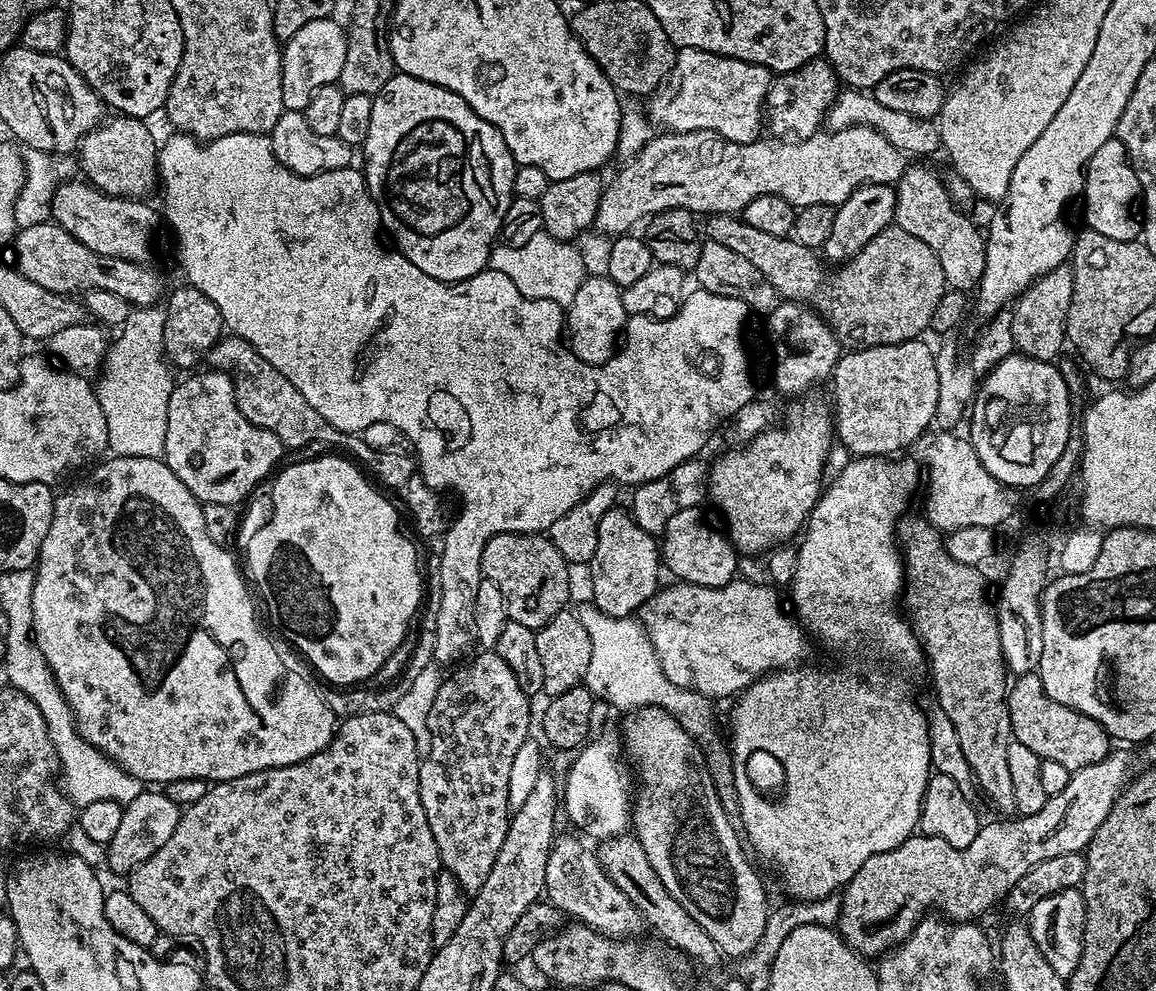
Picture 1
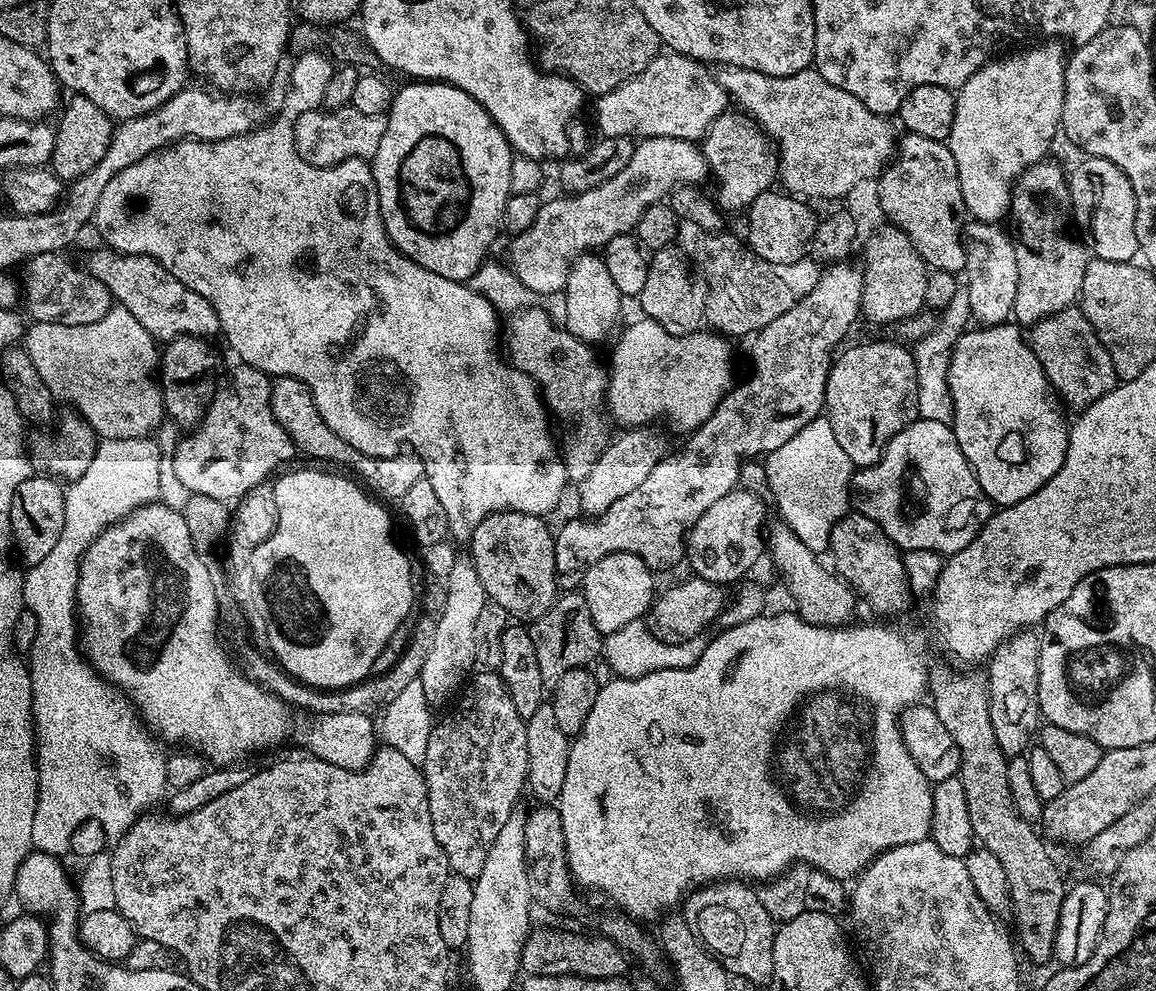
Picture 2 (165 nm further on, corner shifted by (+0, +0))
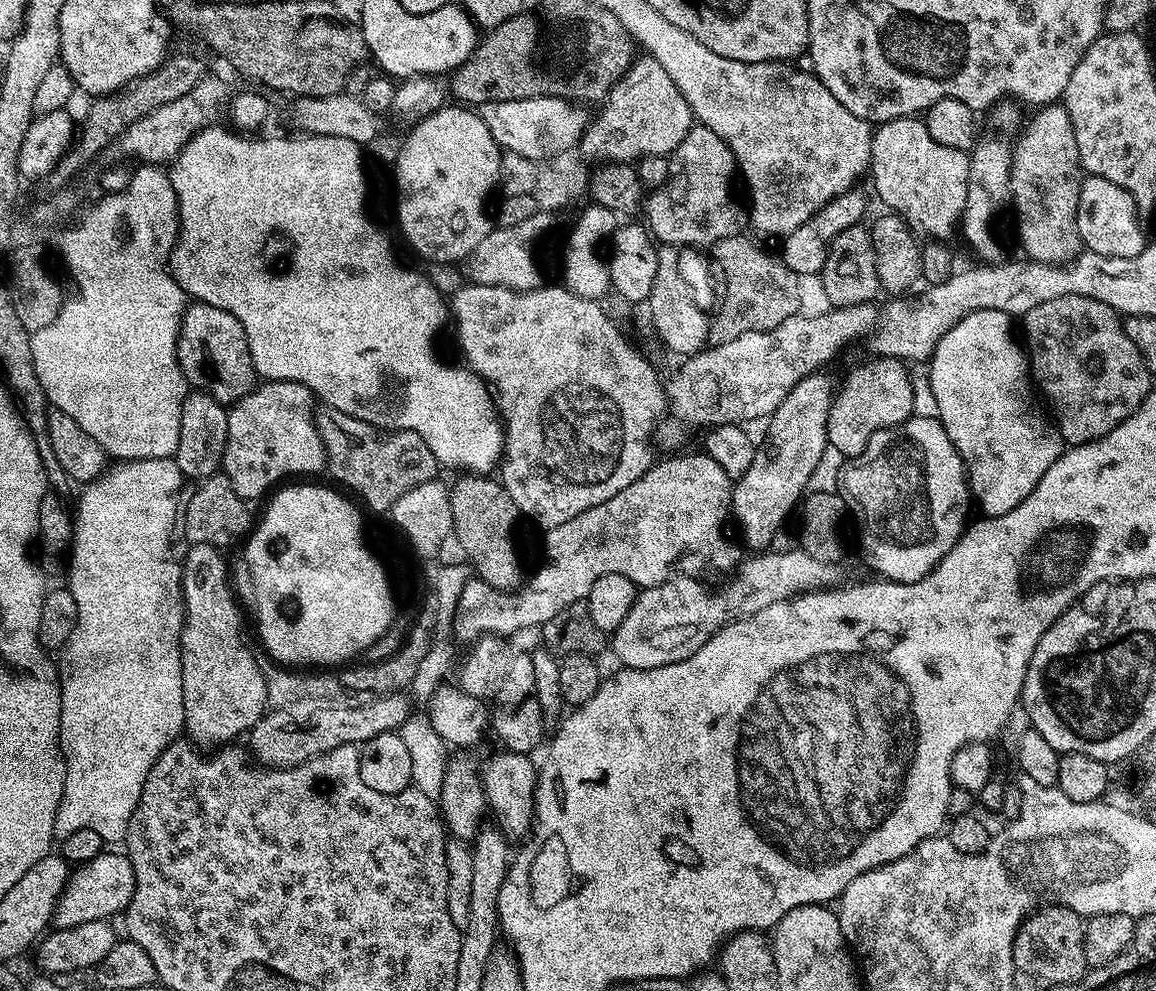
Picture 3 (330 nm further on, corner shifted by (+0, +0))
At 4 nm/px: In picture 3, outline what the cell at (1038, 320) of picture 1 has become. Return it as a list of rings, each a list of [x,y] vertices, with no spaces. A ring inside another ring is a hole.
[[[1063,103],[1035,109],[1028,125],[1014,140],[1010,166],[1011,211],[1016,212],[1016,236],[1024,247],[1023,255],[1043,264],[1067,264],[1082,251],[1076,229],[1076,211],[1082,169],[1074,128]]]

